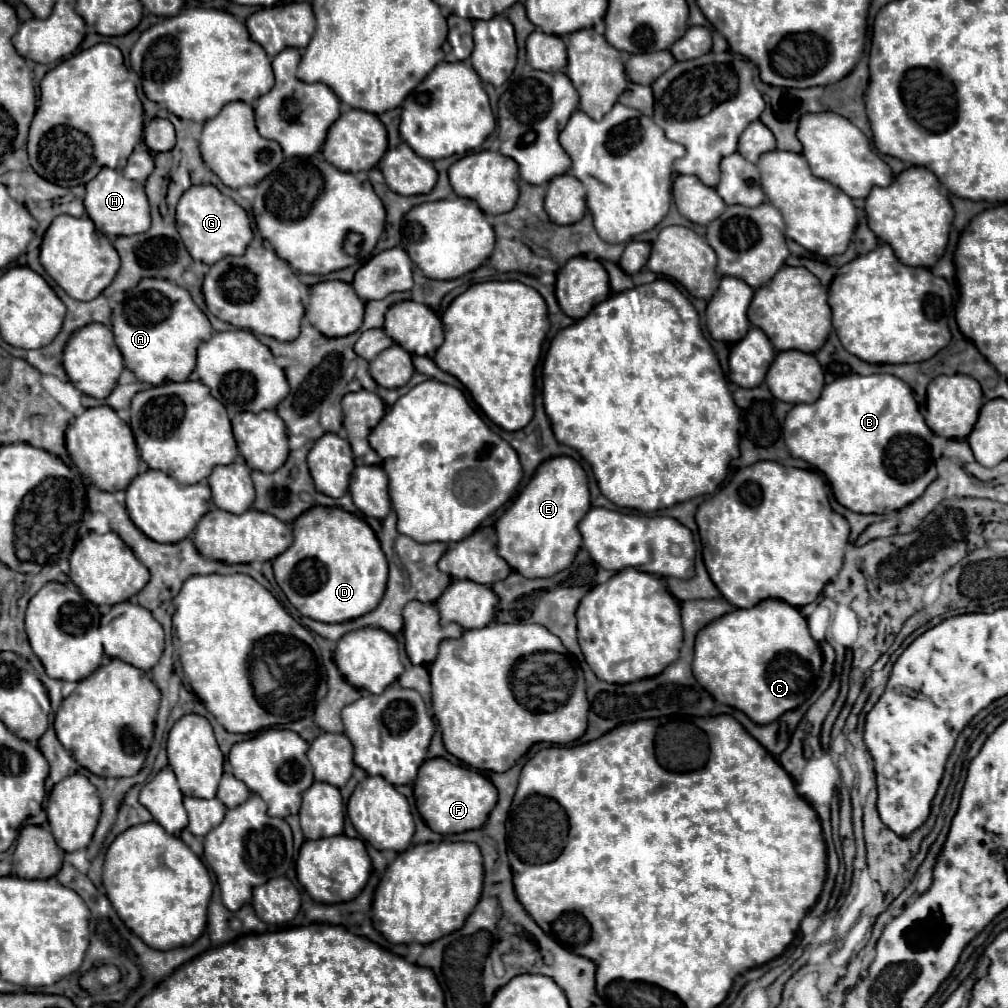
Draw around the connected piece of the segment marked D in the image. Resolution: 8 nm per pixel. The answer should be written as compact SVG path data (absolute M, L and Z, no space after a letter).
M312 507L294 521L294 543L272 561L274 577L288 601L306 617L342 623L372 611L388 581L388 563L374 531L340 507Z

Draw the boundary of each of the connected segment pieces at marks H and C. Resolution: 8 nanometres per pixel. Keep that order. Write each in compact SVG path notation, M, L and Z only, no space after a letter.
M104 167L90 183L86 183L84 207L88 217L94 221L94 227L108 237L136 235L150 229L150 207L144 193L144 185L122 177L122 173L116 169Z
M766 599L752 609L734 609L722 619L714 619L710 627L704 627L696 639L694 653L694 677L714 697L714 701L730 705L746 713L754 723L770 723L790 709L804 703L820 677L822 653L818 643L810 637L806 619L796 607L788 603Z

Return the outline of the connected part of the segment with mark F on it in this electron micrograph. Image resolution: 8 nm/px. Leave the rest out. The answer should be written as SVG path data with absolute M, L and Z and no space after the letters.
M436 757L436 759L426 759L418 769L418 777L414 781L414 799L418 813L424 817L426 825L432 831L464 833L470 829L480 829L486 823L498 799L498 791L494 791L494 785L478 771Z

